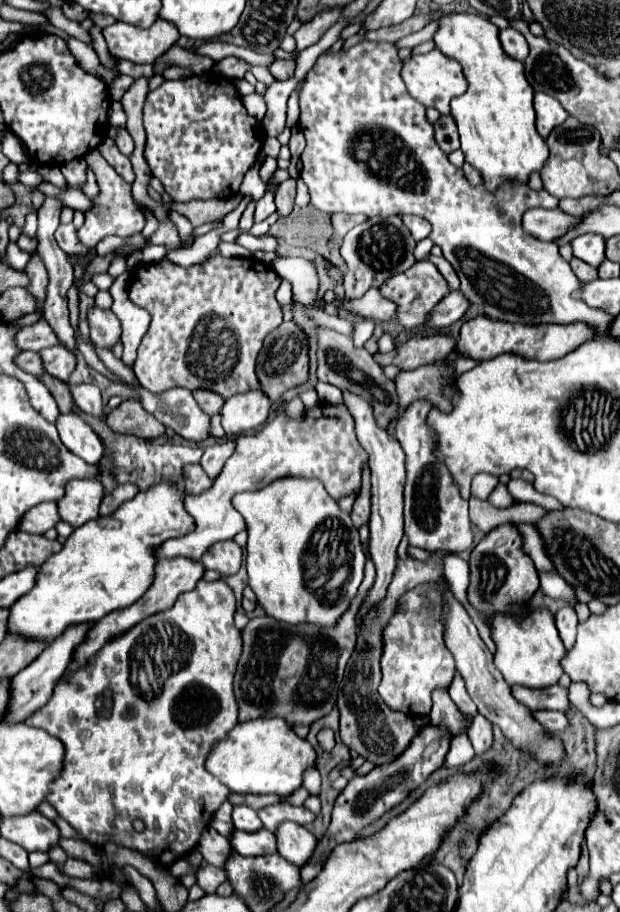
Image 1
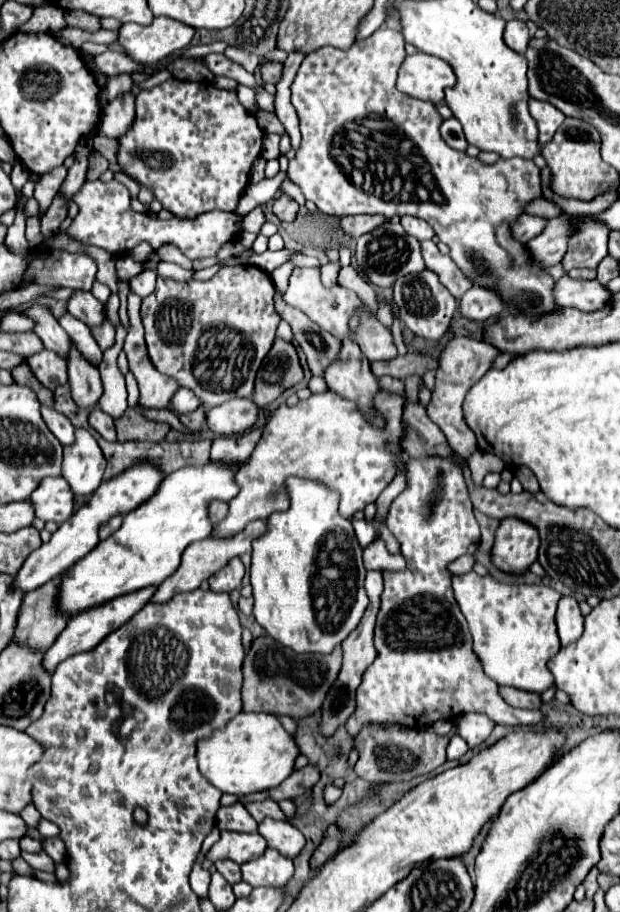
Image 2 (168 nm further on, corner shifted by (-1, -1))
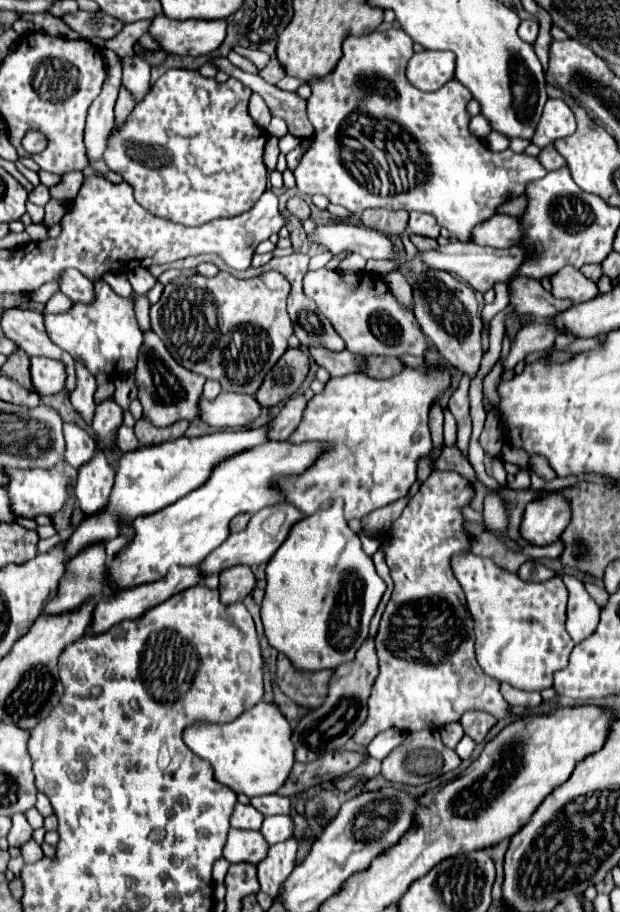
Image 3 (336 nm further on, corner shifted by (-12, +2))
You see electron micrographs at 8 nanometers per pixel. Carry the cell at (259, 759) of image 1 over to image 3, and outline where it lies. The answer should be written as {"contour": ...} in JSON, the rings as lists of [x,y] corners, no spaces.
{"contour":[[[264,700],[228,724],[200,722],[186,728],[184,742],[196,756],[212,764],[218,782],[248,798],[274,794],[286,782],[294,766],[292,728],[288,720],[284,720],[284,714]]]}

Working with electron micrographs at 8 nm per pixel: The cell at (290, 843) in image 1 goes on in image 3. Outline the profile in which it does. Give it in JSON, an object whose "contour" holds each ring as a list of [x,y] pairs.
{"contour":[[[268,816],[262,824],[262,830],[260,830],[266,838],[268,844],[278,844],[278,842],[286,842],[290,838],[296,836],[296,826],[294,826],[294,820],[292,816]]]}

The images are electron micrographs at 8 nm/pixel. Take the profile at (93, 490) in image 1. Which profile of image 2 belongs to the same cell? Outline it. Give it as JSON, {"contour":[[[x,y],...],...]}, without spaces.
{"contour":[[[45,477],[29,495],[35,517],[41,521],[55,521],[61,525],[73,515],[73,493],[63,477]]]}

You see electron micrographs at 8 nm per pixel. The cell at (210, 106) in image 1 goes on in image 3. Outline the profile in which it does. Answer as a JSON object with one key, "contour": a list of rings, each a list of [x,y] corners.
{"contour":[[[168,70],[150,88],[148,96],[130,112],[122,130],[108,140],[104,162],[134,188],[134,198],[146,210],[160,218],[198,226],[214,218],[228,218],[246,212],[266,190],[268,170],[262,162],[266,130],[256,126],[248,114],[252,92],[236,78],[218,84],[214,78],[202,78],[196,70]]]}

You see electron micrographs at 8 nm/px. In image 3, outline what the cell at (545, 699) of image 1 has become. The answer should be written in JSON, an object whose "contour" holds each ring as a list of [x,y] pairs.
{"contour":[[[502,684],[500,692],[504,694],[504,698],[508,700],[510,706],[526,706],[528,704],[528,692],[524,692],[524,690],[512,688],[510,684]]]}

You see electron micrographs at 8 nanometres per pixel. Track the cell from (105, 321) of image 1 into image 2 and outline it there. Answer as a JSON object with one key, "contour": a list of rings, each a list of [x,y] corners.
{"contour":[[[73,291],[67,301],[67,311],[89,327],[103,323],[103,305],[89,291]]]}

